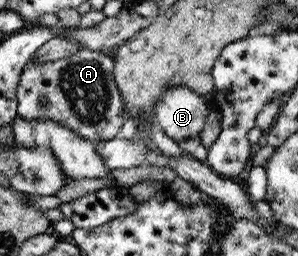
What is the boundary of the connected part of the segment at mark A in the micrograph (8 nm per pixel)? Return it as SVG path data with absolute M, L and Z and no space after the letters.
M85 49L48 63L27 62L17 81L16 115L25 120L51 118L89 141L115 138L126 117L123 98L113 80L113 66L107 55Z

